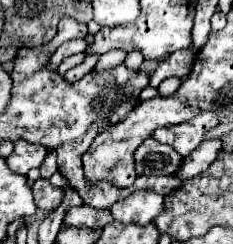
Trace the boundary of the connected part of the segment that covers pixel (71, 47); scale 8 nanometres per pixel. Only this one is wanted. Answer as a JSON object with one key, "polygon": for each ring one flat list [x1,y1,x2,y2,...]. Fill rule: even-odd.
{"polygon":[[71,40,71,42,65,42,61,44,61,48,55,52,55,56,51,56,51,68,57,68,61,64,61,60,65,60,67,56,73,56,73,54,79,54,87,48,85,40]]}

